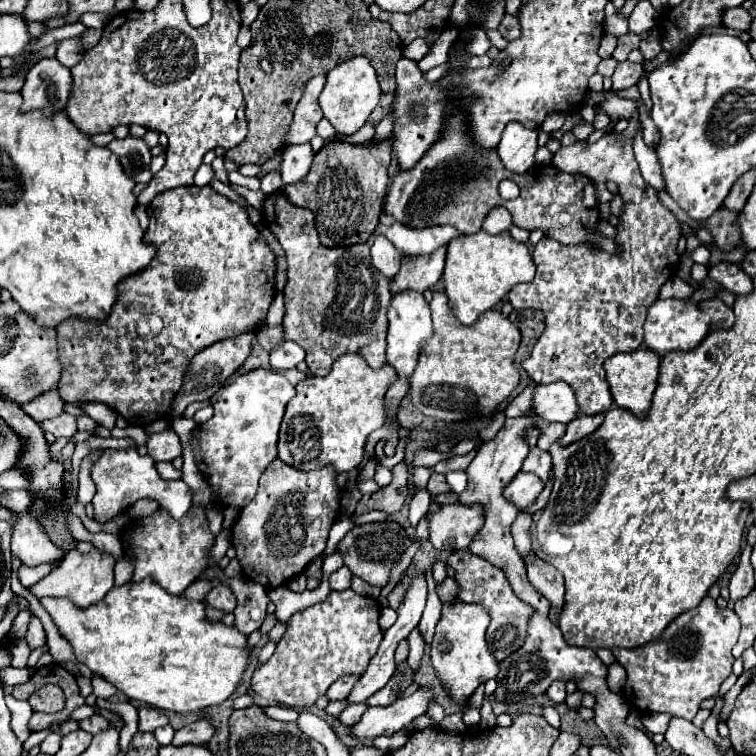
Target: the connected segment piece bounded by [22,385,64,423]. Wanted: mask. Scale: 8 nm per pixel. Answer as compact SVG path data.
M54 385L50 391L34 397L32 401L22 405L22 411L28 413L36 423L42 423L44 419L56 417L64 411L64 401L58 395L58 385Z

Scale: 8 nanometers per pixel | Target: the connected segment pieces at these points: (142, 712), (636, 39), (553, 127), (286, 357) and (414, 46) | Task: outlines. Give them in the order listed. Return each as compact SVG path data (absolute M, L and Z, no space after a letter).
M140 707L138 709L138 731L146 733L146 731L154 731L156 727L164 727L168 725L168 717L160 711L154 711L150 707Z
M626 33L622 37L618 37L618 45L616 45L616 51L614 51L614 59L616 61L626 61L628 59L628 53L632 49L636 49L640 43L640 35L634 35L634 33Z
M554 112L548 115L541 125L541 130L546 133L555 132L564 125L565 116L562 113Z
M282 341L270 351L270 367L274 371L284 371L296 367L304 359L304 349L294 341Z
M417 38L403 47L403 56L418 62L429 51L430 47L427 42L422 38Z

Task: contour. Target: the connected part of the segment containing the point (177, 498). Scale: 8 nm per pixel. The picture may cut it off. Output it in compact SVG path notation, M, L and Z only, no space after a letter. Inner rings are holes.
M134 447L128 449L100 449L100 457L94 461L90 477L96 483L96 495L92 499L94 505L94 519L98 523L106 523L112 517L116 517L120 511L128 509L134 501L142 497L158 499L160 507L166 507L168 513L172 513L174 519L180 519L188 509L190 501L194 497L194 491L182 481L162 481L156 473L156 463L148 455L138 455Z

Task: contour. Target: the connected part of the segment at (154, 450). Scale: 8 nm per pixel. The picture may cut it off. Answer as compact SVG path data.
M166 429L166 433L156 433L154 437L150 437L146 447L148 447L148 455L156 463L158 461L172 461L182 455L180 439L172 429Z

